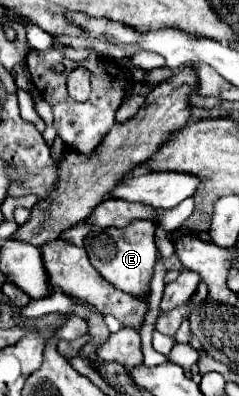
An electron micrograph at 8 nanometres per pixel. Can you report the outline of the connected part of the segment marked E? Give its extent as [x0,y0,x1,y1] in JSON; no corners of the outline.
[85,220,157,298]

